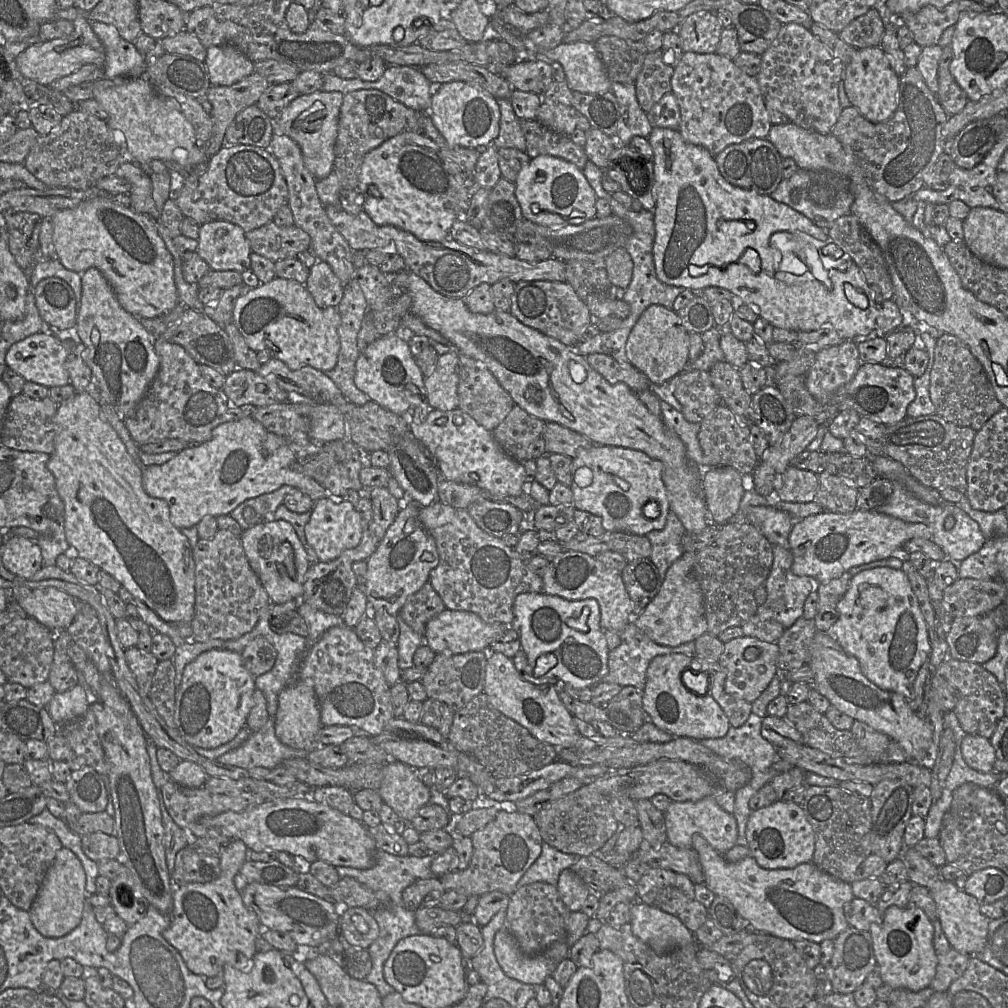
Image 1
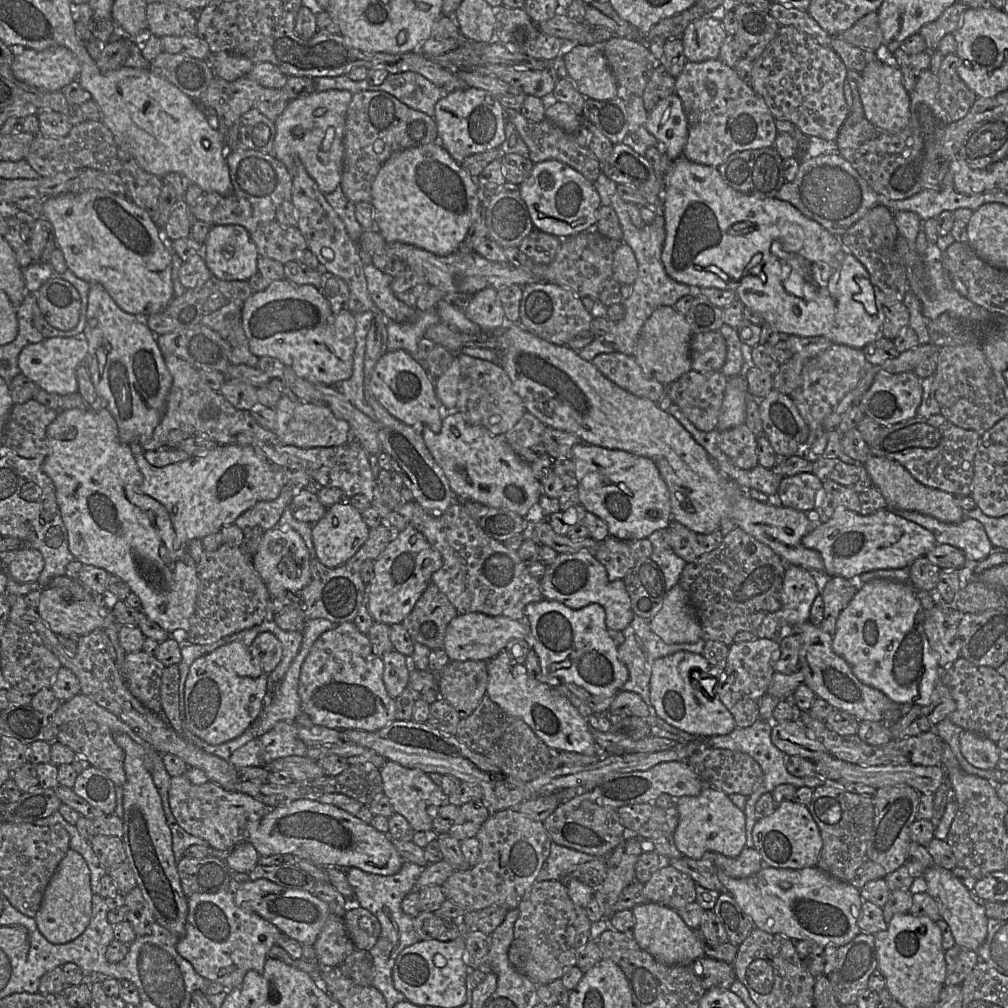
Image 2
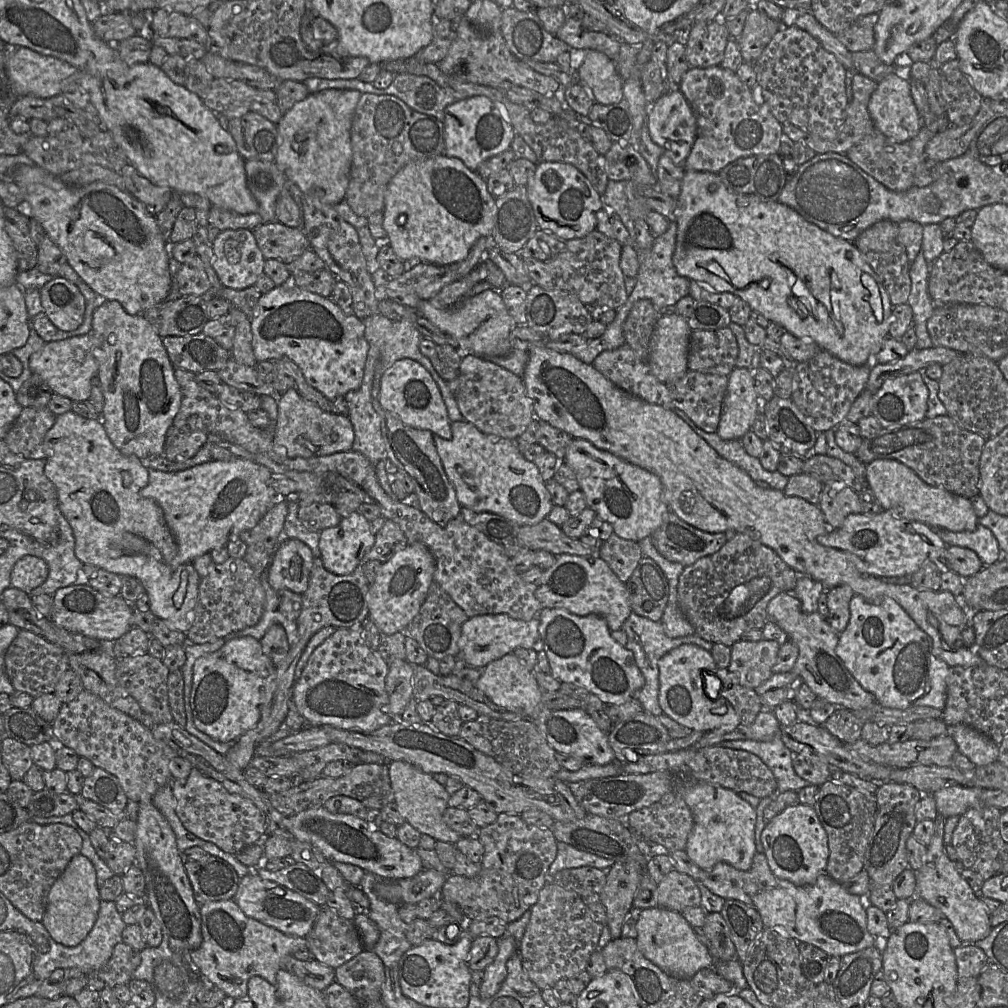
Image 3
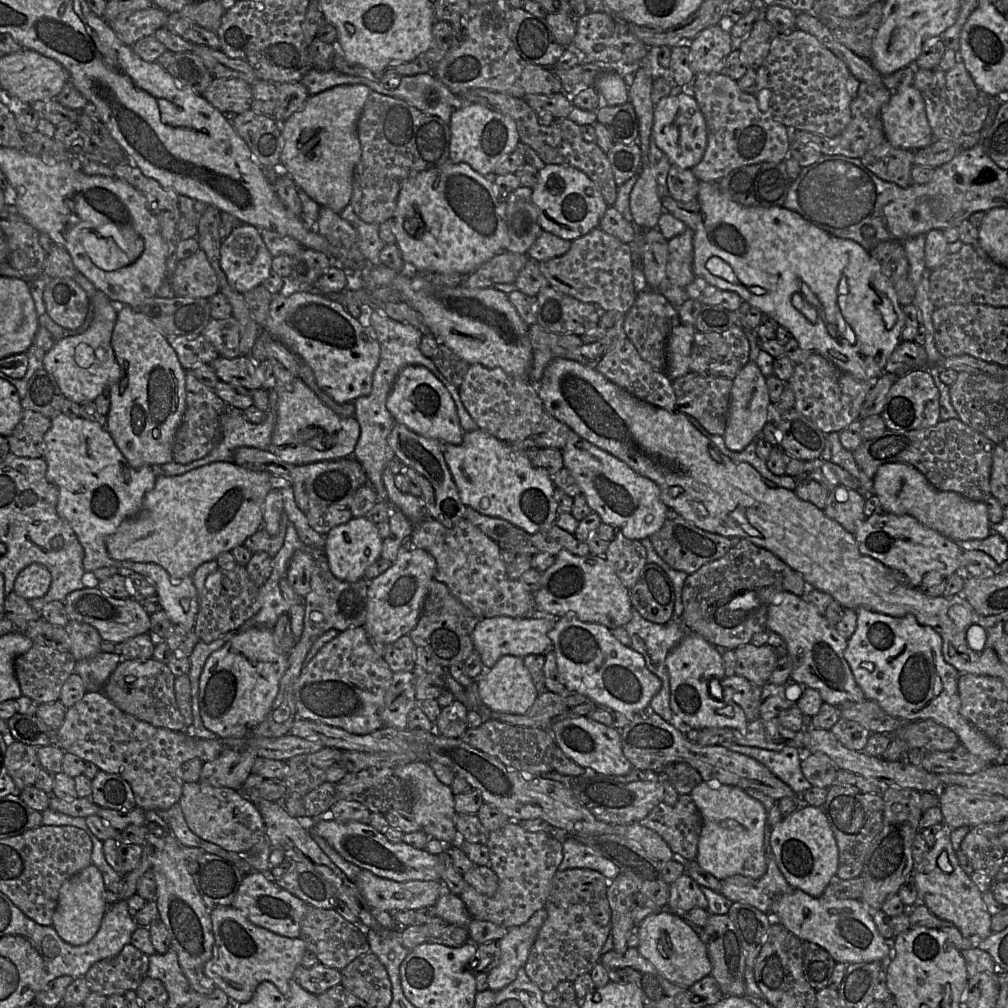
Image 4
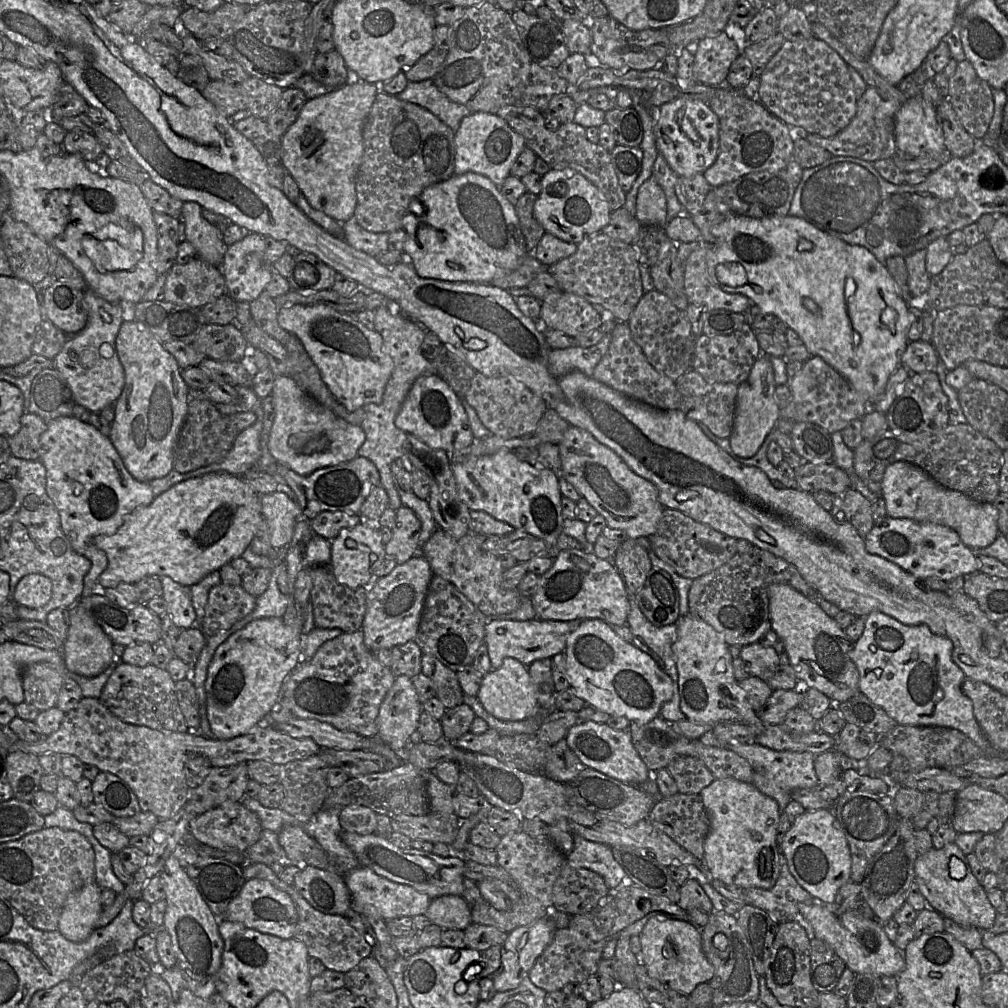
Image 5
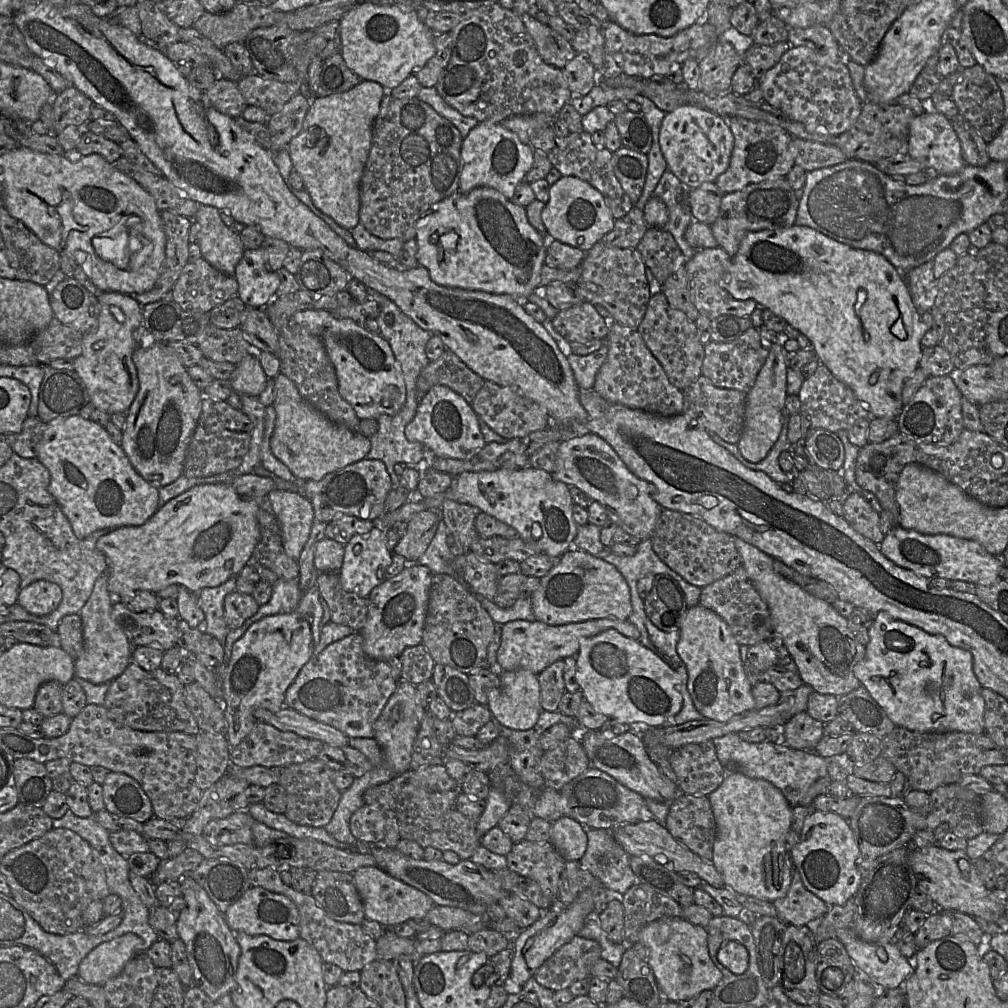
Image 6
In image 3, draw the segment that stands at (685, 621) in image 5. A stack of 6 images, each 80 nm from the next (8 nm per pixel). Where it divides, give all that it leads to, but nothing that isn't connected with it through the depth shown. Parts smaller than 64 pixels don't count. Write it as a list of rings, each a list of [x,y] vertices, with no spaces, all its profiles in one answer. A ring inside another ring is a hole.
[[[683,644],[671,650],[664,655],[658,662],[659,668],[659,705],[665,715],[672,718],[683,727],[689,728],[693,731],[710,732],[713,730],[732,731],[740,724],[740,717],[731,703],[720,697],[720,685],[717,690],[717,697],[712,696],[709,690],[709,684],[713,682],[713,675],[706,674],[712,673],[718,669],[718,666],[711,655],[711,652],[705,650],[694,644]]]

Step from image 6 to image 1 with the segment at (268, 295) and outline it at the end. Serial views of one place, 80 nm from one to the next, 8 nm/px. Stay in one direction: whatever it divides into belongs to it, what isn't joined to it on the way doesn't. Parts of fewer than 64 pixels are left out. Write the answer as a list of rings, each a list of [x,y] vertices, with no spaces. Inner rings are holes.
[[[214,220],[200,225],[197,253],[217,271],[250,269],[252,253],[245,231],[228,221]]]

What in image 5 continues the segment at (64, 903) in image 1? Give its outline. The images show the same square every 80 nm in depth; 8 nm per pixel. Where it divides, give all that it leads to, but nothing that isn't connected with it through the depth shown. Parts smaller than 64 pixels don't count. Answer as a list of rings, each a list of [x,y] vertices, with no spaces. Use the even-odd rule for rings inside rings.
[[[95,881],[68,897],[58,924],[58,931],[66,939],[82,942],[93,933],[103,911],[102,891]]]

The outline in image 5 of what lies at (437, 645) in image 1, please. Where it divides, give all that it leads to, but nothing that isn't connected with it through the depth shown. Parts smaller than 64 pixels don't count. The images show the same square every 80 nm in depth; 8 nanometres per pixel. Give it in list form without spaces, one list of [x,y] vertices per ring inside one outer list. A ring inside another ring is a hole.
[[[490,619],[485,627],[484,643],[487,645],[491,667],[498,669],[505,658],[519,660],[525,666],[538,659],[553,657],[564,652],[568,635],[577,628],[581,620],[558,621]]]

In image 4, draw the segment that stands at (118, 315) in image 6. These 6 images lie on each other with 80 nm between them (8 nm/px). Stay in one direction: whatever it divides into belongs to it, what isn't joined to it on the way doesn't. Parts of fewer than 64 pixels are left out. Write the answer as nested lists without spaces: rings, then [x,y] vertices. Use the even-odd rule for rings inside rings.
[[[81,273],[74,280],[89,296],[94,308],[93,321],[84,333],[56,341],[44,355],[43,368],[54,377],[65,398],[82,404],[94,402],[97,396],[107,392],[121,378],[121,368],[111,345],[118,307]]]

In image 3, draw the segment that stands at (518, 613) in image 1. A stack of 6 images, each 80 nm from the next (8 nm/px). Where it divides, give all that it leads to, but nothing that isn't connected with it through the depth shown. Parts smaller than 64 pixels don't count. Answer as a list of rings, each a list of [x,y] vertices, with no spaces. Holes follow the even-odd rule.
[[[543,608],[538,620],[542,649],[553,676],[560,682],[583,687],[607,705],[624,704],[644,686],[645,679],[633,653],[611,637],[602,616],[578,616],[563,608]]]

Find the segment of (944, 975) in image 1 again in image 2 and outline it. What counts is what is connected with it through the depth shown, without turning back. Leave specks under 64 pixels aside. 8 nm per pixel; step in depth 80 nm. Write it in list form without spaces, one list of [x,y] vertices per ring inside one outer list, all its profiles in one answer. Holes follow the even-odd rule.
[[[955,945],[945,951],[945,986],[961,985],[980,961],[974,950]]]

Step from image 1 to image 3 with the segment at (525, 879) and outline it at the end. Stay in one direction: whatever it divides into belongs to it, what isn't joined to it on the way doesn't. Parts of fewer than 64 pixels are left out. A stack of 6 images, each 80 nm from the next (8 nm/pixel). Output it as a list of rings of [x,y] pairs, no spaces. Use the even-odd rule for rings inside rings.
[[[557,841],[557,856],[549,868],[549,877],[552,878],[558,872],[565,869],[583,866],[596,867],[603,870],[607,875],[613,864],[614,862],[612,860],[579,850],[569,844]]]

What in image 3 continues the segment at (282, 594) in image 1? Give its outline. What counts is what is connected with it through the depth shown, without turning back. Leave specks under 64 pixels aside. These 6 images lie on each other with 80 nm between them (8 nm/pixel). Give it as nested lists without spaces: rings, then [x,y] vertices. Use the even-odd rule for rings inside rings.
[[[300,540],[282,541],[266,571],[271,587],[277,592],[287,589],[302,595],[309,586],[313,559],[311,549]]]

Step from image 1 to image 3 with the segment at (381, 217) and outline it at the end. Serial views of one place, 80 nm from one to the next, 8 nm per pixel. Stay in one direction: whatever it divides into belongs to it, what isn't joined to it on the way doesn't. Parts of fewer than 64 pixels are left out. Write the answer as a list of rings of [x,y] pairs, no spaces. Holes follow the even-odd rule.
[[[444,154],[406,164],[389,184],[382,213],[382,227],[387,233],[386,240],[382,242],[387,242],[401,261],[450,265],[463,261],[481,237],[491,236],[497,208],[495,199],[488,192],[486,180],[467,168],[460,159]]]

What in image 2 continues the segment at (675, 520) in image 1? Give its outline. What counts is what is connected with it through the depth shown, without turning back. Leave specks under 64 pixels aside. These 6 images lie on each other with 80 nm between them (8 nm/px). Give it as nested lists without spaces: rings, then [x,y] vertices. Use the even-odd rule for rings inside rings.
[[[665,529],[656,530],[649,535],[648,539],[652,544],[650,558],[662,570],[668,591],[675,585],[680,584],[681,574],[686,562],[671,549],[664,539],[664,532]]]

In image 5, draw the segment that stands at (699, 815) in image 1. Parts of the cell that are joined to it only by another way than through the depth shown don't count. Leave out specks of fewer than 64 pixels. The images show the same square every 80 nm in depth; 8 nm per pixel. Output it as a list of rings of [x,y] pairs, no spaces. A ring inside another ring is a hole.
[[[715,779],[699,793],[707,811],[710,830],[704,843],[703,870],[713,879],[740,889],[772,888],[780,875],[778,825],[781,810],[776,800],[761,793],[752,783],[736,779]]]

